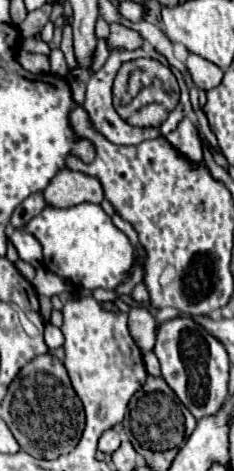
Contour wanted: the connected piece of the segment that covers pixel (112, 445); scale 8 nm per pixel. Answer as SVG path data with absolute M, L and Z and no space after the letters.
M106 430L102 436L100 436L100 442L98 442L98 450L102 450L104 454L112 454L120 448L120 434L116 430Z

